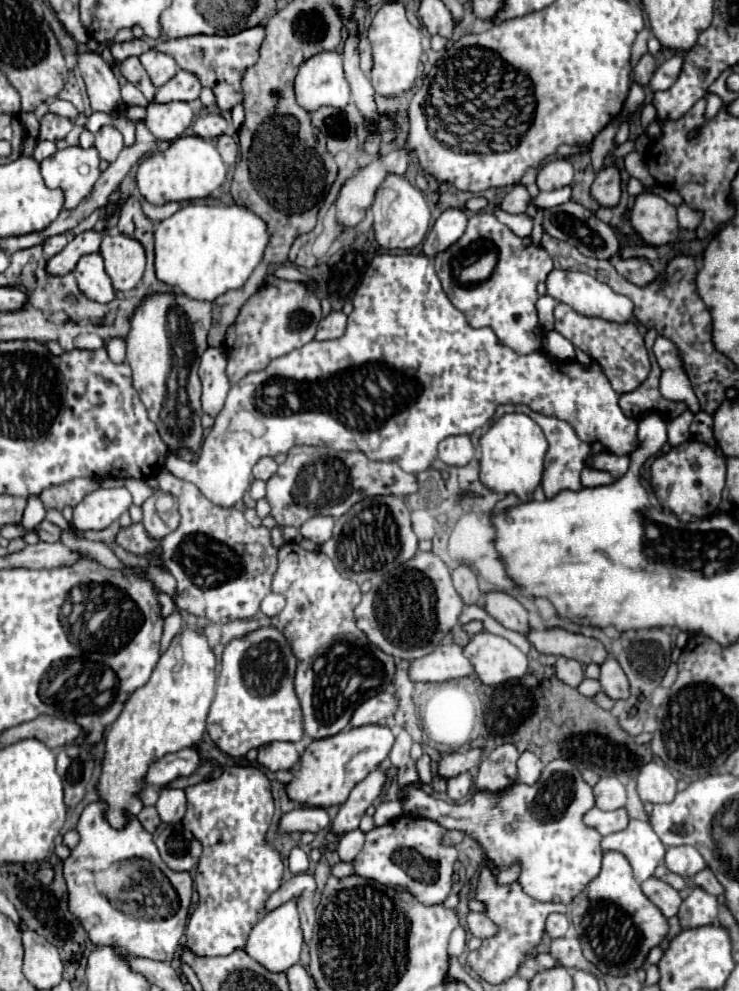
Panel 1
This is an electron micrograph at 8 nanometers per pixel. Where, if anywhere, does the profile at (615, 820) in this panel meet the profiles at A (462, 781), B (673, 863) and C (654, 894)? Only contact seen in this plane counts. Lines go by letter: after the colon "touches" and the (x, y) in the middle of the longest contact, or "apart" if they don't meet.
A: apart
B: apart
C: apart

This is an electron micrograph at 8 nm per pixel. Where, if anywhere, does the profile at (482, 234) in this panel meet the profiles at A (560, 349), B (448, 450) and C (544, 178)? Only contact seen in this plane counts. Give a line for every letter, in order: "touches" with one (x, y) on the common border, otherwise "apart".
A: touches (543, 340)
B: apart
C: apart

